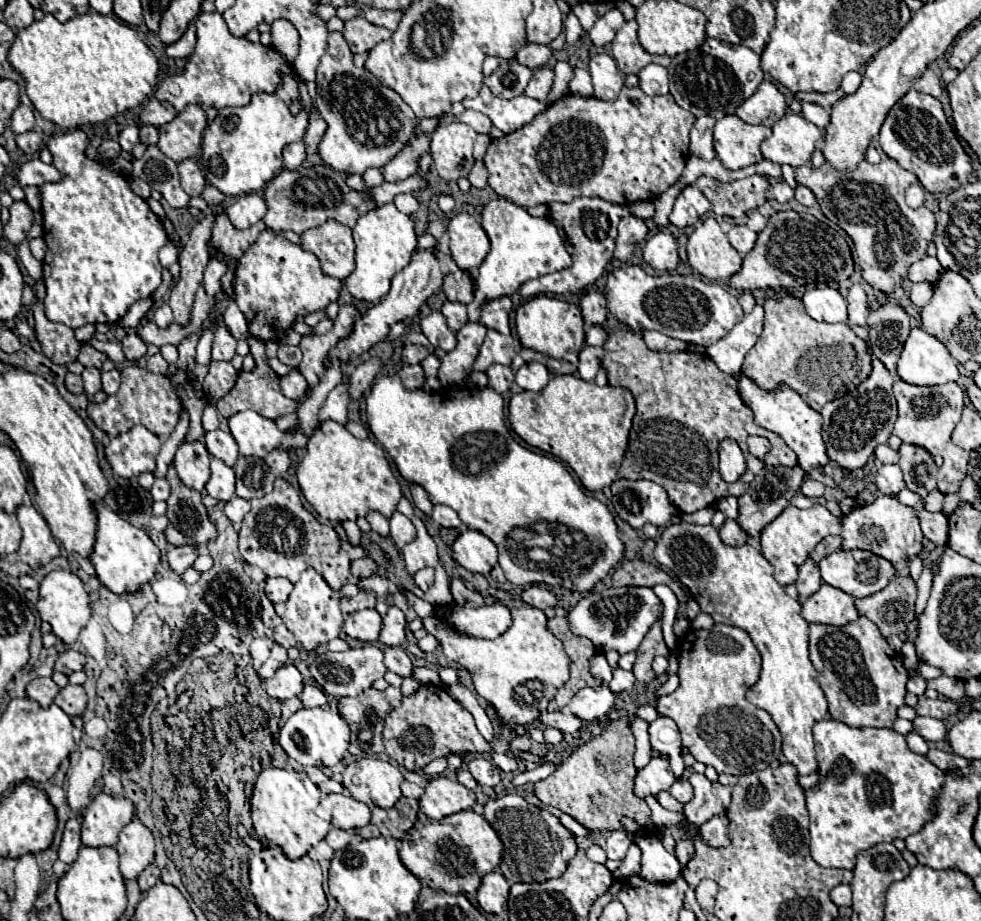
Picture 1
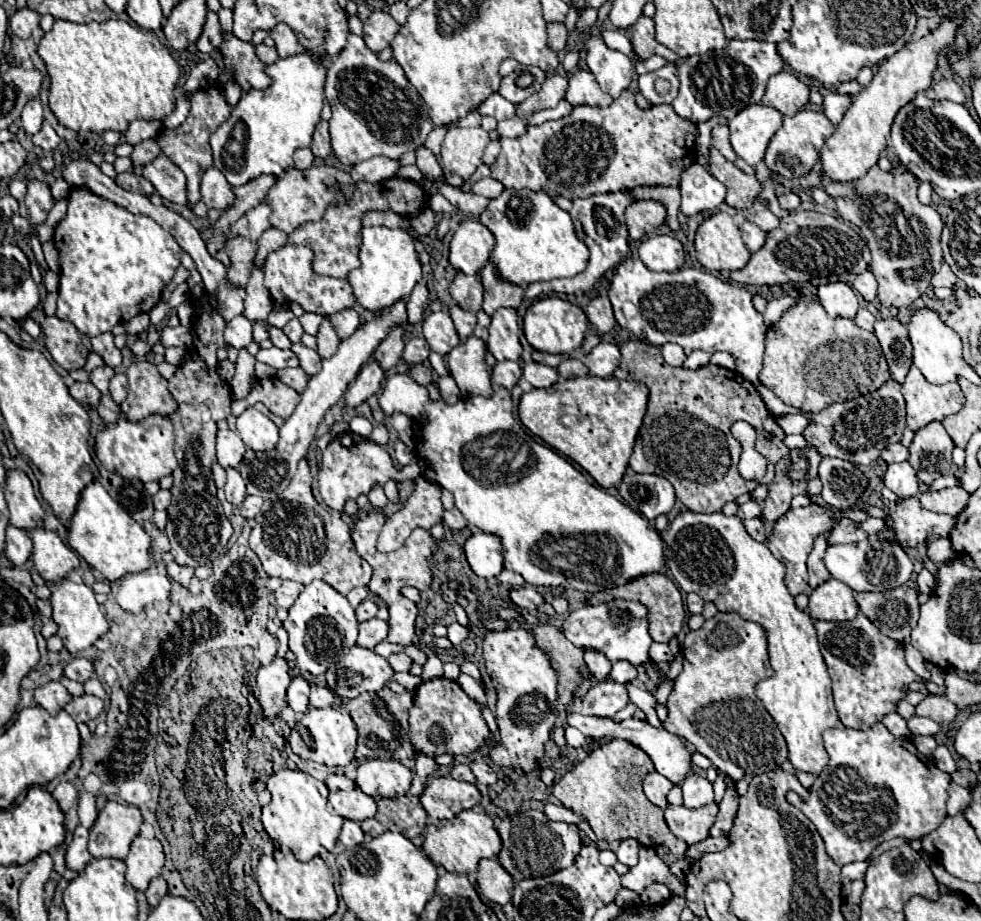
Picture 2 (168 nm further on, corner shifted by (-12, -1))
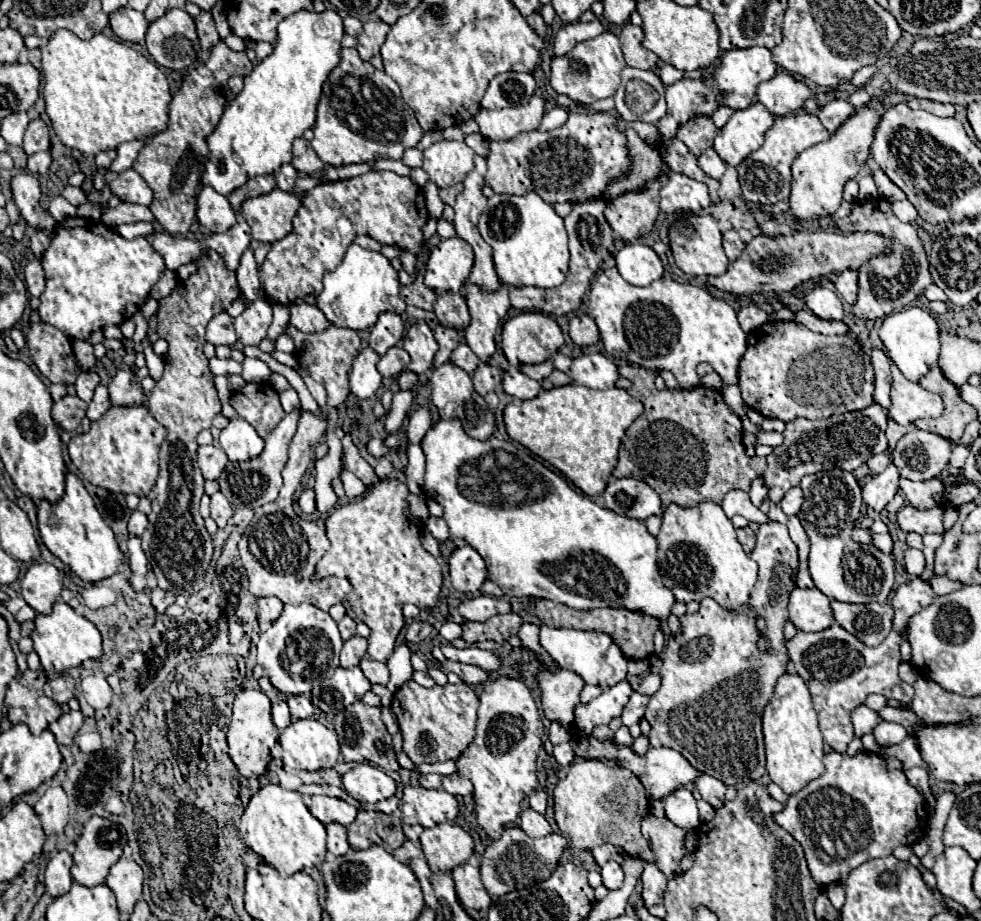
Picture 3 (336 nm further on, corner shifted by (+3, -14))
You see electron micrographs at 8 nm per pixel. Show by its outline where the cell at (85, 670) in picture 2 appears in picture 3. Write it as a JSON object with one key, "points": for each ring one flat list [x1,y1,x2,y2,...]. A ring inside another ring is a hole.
{"points":[[60,674,44,684,44,694,62,706,74,698,74,680,68,674]]}

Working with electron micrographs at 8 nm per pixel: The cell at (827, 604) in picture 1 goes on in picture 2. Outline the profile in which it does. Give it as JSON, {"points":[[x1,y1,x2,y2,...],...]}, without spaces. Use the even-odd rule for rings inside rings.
{"points":[[829,579,809,595,809,615,821,621,851,621,859,613,855,591,837,579]]}

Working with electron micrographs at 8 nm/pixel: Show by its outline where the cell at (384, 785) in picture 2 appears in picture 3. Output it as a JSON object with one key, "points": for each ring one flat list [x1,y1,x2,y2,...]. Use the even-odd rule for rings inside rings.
{"points":[[362,762,342,776,346,792,362,804,374,804,396,792,396,782,376,766]]}

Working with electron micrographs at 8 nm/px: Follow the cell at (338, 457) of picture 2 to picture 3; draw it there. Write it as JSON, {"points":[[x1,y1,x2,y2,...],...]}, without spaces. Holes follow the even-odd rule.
{"points":[[304,490,298,498,298,504,302,508,304,514,312,514,316,510,316,502,314,502,314,490]]}

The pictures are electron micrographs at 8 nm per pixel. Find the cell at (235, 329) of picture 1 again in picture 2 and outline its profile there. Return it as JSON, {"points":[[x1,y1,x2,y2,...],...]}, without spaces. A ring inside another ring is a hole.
{"points":[[257,267,253,269,245,291,247,291,247,295,245,295,245,311,243,311,243,315,249,321,267,319,267,315,273,309,273,301,271,301,269,291,263,285,263,271,261,269,257,269]]}

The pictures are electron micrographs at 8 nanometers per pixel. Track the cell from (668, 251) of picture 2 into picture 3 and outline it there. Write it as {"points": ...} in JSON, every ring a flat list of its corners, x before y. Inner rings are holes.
{"points":[[626,244,620,248,616,254,616,268,632,286,648,286,664,276,664,266,658,254,644,244]]}

